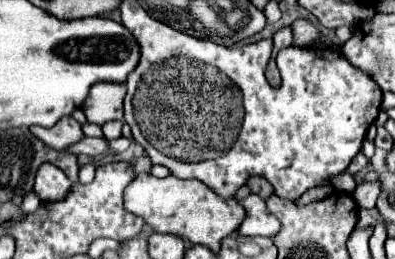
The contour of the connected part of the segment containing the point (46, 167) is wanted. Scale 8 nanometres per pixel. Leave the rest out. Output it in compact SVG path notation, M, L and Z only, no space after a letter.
M41 164L33 190L37 192L41 202L57 202L65 198L65 194L71 190L71 182L61 168L53 164Z

